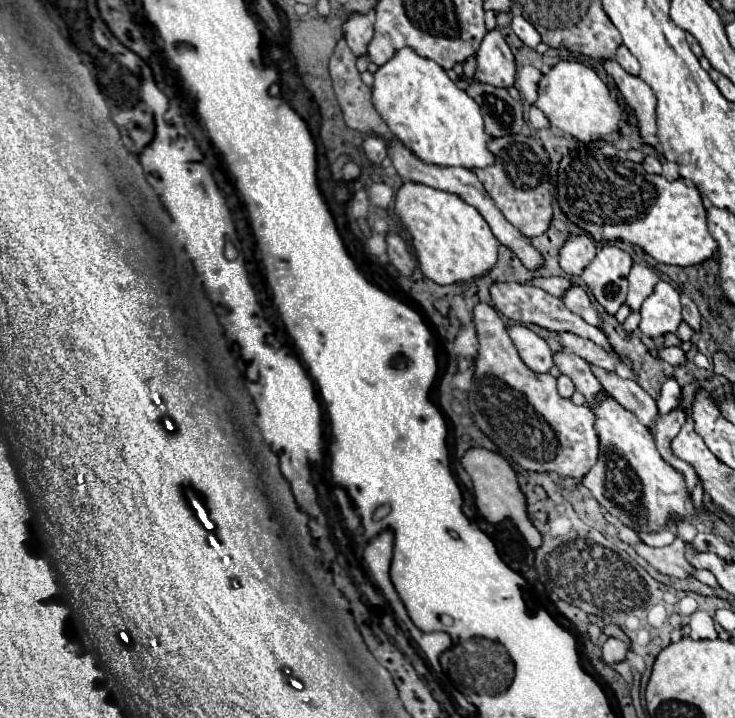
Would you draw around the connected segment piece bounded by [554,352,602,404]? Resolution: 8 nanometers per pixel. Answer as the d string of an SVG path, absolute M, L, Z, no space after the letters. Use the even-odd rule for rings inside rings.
M556 352L554 354L554 364L558 366L558 370L562 374L572 378L576 390L586 396L588 404L594 402L594 392L600 392L602 384L596 380L590 364L584 358L580 358L572 352Z

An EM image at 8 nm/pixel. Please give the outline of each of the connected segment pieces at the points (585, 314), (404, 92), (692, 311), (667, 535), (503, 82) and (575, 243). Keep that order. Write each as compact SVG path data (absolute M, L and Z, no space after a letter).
M572 284L572 286L562 294L562 302L566 304L568 310L572 310L572 312L578 314L580 318L584 318L588 324L598 326L598 328L602 326L600 316L596 314L596 310L594 310L588 294L586 294L578 284Z
M400 48L384 66L378 66L372 102L392 134L424 162L464 166L468 170L494 164L494 156L486 150L490 136L484 132L480 106L450 80L442 66L416 54L412 48Z
M682 294L682 306L684 306L684 310L682 310L684 322L686 322L694 332L698 332L698 330L700 330L700 312L698 312L696 304L694 304L686 294Z
M658 530L658 532L638 532L640 540L644 540L650 546L666 546L674 540L672 530Z
M498 28L486 32L484 42L480 44L476 56L478 56L478 72L474 78L478 82L486 82L500 88L508 88L514 84L514 72L516 72L514 56Z
M588 234L570 236L560 250L560 266L566 274L580 276L594 256L596 256L596 244Z

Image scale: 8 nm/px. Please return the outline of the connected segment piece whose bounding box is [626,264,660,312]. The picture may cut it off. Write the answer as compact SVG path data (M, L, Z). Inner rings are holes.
M634 264L632 270L630 270L630 276L628 276L628 282L630 282L630 292L628 292L628 300L626 304L630 306L632 312L638 312L642 302L648 298L648 294L652 294L656 282L660 278L644 264Z

